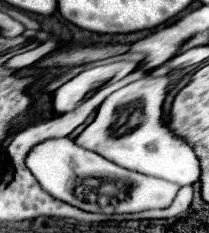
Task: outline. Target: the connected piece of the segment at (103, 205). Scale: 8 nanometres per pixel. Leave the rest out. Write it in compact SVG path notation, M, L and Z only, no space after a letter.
M56 138L34 146L26 158L26 166L50 196L64 200L66 204L76 206L84 212L134 214L142 210L168 208L180 190L178 184L172 184L168 180L124 170L118 164L102 158L100 154L76 146L70 138Z

